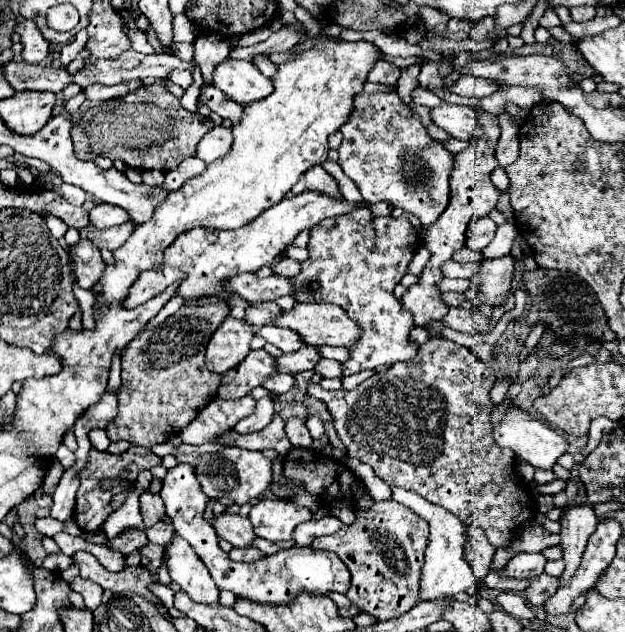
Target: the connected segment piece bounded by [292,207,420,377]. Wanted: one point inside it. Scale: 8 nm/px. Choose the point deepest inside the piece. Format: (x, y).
(356, 259)

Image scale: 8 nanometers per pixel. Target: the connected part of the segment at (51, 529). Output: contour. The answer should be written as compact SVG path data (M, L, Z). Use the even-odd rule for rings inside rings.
M46 517L46 519L36 519L36 529L40 535L46 535L46 537L54 537L56 533L62 531L62 521L56 521L52 517Z

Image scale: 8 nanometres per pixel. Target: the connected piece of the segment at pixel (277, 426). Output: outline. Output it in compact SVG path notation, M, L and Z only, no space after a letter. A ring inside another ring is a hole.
M278 412L274 413L274 419L268 427L264 427L262 431L256 433L248 433L248 435L240 435L236 431L226 431L224 435L216 437L216 443L222 443L226 447L240 447L240 449L250 449L250 451L262 451L262 449L274 449L276 453L280 453L284 457L284 453L288 453L288 449L292 447L290 441L286 439L284 433L284 419L280 417Z

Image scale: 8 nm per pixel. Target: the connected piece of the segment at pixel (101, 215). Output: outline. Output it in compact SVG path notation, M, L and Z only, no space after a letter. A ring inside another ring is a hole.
M98 203L92 207L89 212L90 223L98 229L106 229L106 227L116 227L122 225L124 221L130 221L128 213L124 213L124 209L116 207L116 205L108 205L108 203Z

